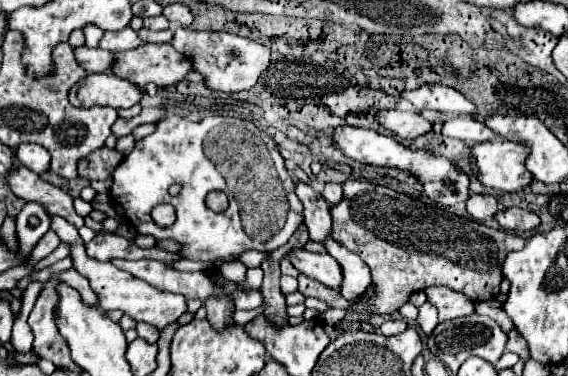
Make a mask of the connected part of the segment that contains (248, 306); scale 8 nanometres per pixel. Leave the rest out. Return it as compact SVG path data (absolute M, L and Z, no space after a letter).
M227 284L225 286L225 294L231 294L233 296L235 308L239 308L239 310L253 310L253 308L257 308L257 306L263 304L263 296L257 290L241 292L233 284Z

